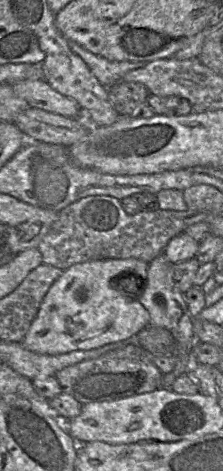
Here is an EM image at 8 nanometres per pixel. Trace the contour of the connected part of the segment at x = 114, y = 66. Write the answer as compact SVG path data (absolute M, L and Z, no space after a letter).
M70 42L71 50L79 55L88 65L92 74L104 87L111 87L131 70L143 67L149 62L110 61L104 57L93 54L77 43Z

